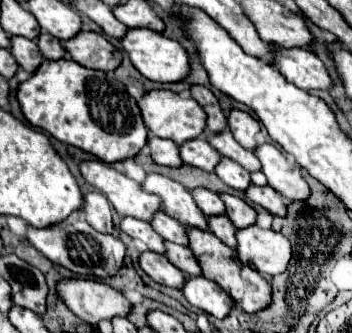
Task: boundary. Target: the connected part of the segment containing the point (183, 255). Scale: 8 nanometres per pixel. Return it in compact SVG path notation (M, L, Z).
M165 243L167 245L167 257L173 265L177 265L183 273L187 275L201 275L201 267L193 255L193 251L189 247L183 247L183 245L175 245L175 243Z

